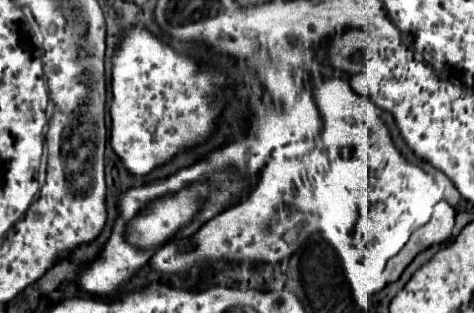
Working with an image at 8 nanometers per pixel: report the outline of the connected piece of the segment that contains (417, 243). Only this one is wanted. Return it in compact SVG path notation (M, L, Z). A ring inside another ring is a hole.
M441 200L435 206L435 212L431 216L431 222L421 226L419 230L413 232L413 236L409 238L409 242L401 248L399 254L395 254L385 270L383 270L383 280L385 284L393 282L395 278L399 278L399 270L403 270L419 252L431 248L433 244L445 244L451 240L453 234L453 226L455 226L455 208L449 206L449 202Z

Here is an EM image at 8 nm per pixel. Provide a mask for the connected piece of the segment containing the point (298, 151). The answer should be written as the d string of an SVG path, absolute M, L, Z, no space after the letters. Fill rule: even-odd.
M305 142L303 146L293 146L293 144L289 144L289 146L281 148L281 156L285 156L285 158L291 158L291 156L303 156L303 154L307 154L313 146L315 146L313 142Z

